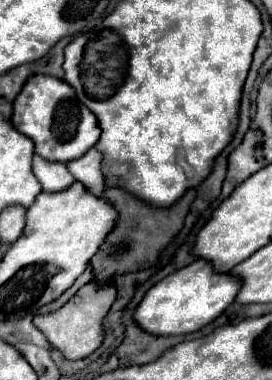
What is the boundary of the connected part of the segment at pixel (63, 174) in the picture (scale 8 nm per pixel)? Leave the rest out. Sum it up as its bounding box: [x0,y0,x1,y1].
[32,155,74,193]

